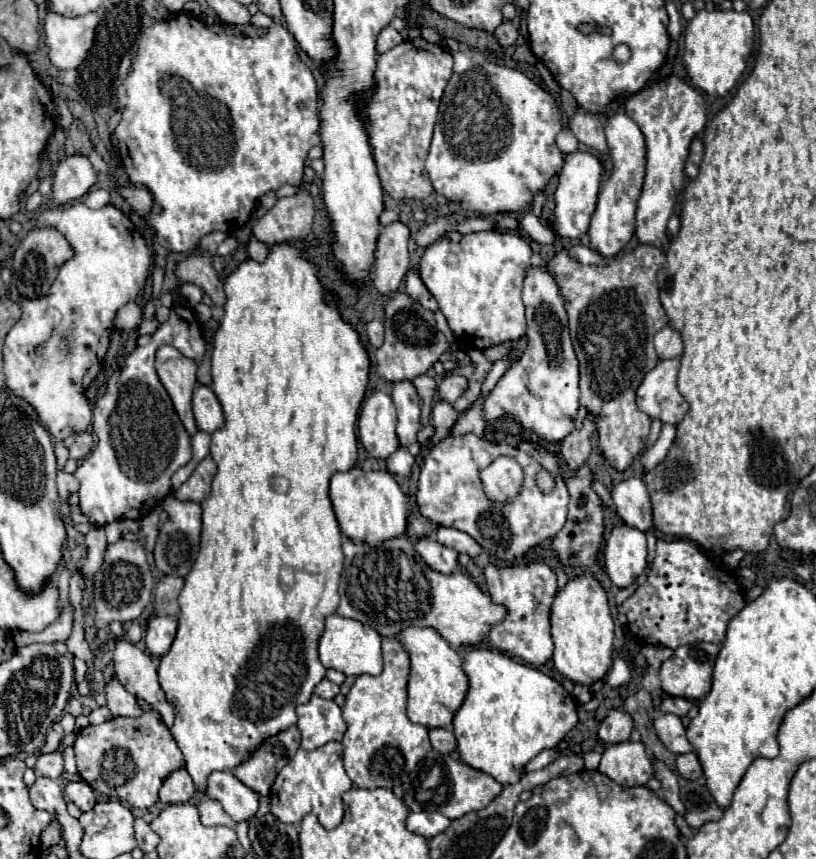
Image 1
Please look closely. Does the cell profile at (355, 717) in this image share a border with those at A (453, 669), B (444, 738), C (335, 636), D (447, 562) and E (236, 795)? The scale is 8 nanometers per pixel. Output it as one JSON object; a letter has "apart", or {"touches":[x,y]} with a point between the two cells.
{"A":{"touches":[407,684]},"B":{"touches":[429,738]},"C":{"touches":[382,664]},"D":"apart","E":"apart"}

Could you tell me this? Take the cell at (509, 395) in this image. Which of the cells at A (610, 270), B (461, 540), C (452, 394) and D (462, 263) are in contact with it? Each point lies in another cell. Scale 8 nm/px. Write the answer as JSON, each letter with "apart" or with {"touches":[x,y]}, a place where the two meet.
{"A":{"touches":[569,330]},"B":"apart","C":"apart","D":{"touches":[523,302]}}

